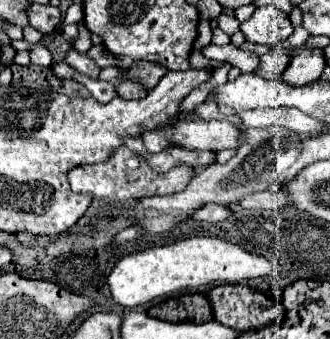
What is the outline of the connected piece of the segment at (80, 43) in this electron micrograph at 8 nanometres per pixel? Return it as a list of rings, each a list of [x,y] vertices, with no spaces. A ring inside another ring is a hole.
[[[79,22],[77,26],[79,26],[79,38],[75,40],[73,48],[75,48],[77,52],[83,52],[83,54],[87,54],[87,50],[91,48],[91,32],[87,30],[87,26],[85,26],[83,22]]]

